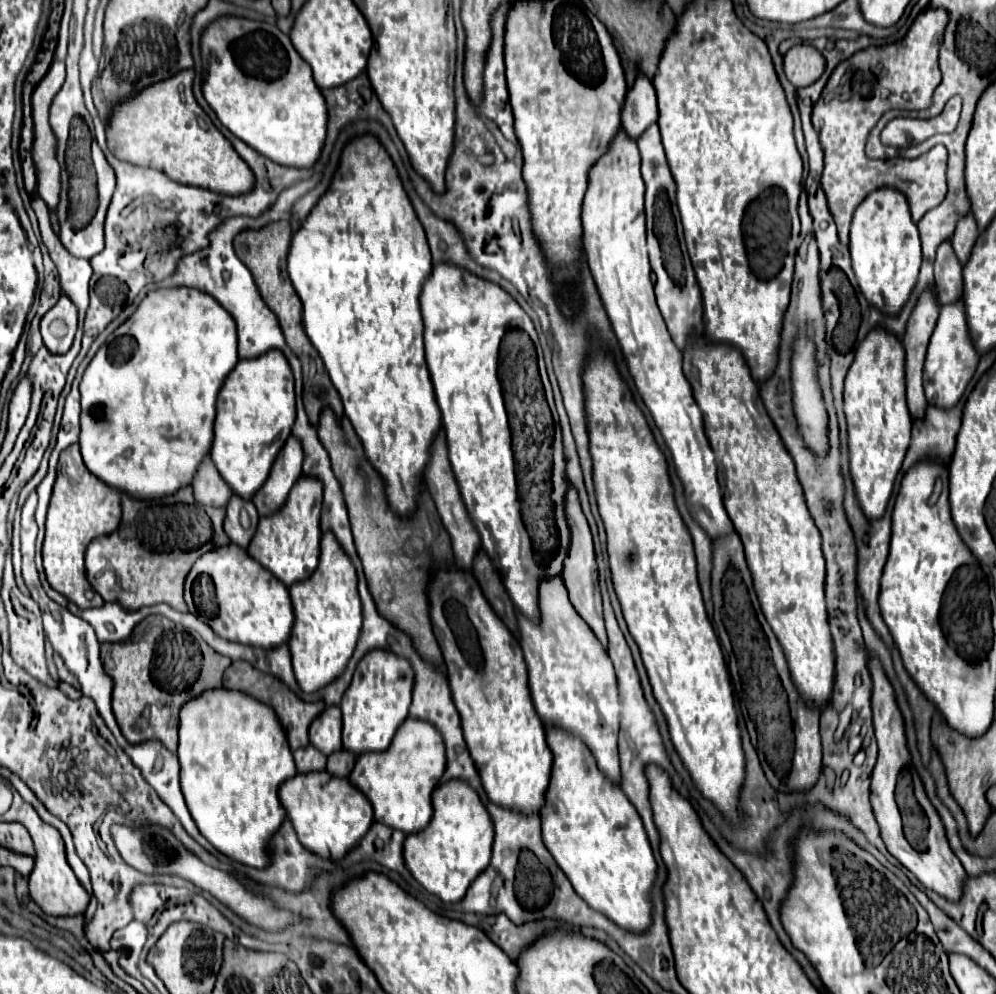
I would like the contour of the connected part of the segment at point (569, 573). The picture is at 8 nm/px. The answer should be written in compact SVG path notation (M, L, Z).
M567 481L567 491L565 491L565 515L567 515L567 525L571 531L571 545L567 549L567 557L563 561L563 581L569 591L569 599L575 605L577 613L589 623L593 633L599 637L603 647L607 647L607 635L605 635L605 623L603 623L603 607L599 599L599 585L597 585L597 563L595 563L595 551L593 551L593 539L589 531L589 523L581 511L579 495L577 489L571 481Z

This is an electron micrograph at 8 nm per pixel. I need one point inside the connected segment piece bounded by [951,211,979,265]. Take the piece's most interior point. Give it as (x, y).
(966, 232)

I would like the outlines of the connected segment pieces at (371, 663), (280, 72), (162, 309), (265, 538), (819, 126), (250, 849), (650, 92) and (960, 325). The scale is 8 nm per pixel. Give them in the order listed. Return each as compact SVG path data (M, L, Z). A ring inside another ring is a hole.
M373 649L363 655L359 661L351 685L343 693L341 711L343 711L343 747L353 751L355 755L367 751L385 751L397 731L397 727L405 721L411 691L413 691L415 673L411 663L405 657L393 655L391 651Z
M221 15L213 19L201 33L201 57L207 63L203 81L203 97L215 111L217 119L249 147L257 147L261 155L275 159L289 167L311 167L321 153L327 129L327 107L323 95L313 81L311 67L295 51L289 35L277 25L265 21L251 21L235 15Z
M153 289L147 293L147 297L139 303L137 311L123 323L119 325L113 335L107 337L105 345L101 345L99 355L93 357L93 361L87 365L83 379L81 379L81 455L87 465L87 469L97 475L101 481L105 481L111 487L117 487L119 491L127 491L131 497L163 497L175 493L179 487L191 483L193 473L201 459L209 453L211 441L213 441L213 421L215 421L215 399L217 393L229 375L229 371L235 367L239 361L237 357L237 327L231 315L207 293L199 289Z
M301 475L287 495L287 501L273 515L261 517L257 533L253 535L247 551L265 569L269 569L285 585L307 579L319 563L319 513L323 501L323 483L313 475Z
M925 9L925 11L923 11L923 13L919 13L919 17L917 17L917 19L913 21L913 25L911 25L911 29L907 31L907 35L905 35L905 39L903 39L903 41L899 41L899 43L893 43L893 45L883 45L883 47L869 47L869 49L863 49L863 51L857 51L857 53L855 53L853 57L849 57L849 59L845 59L845 61L841 61L841 63L839 63L839 65L835 67L835 71L831 73L831 77L829 77L829 81L827 81L827 85L825 85L825 89L823 89L823 95L821 95L821 99L819 99L819 101L817 101L815 105L813 105L813 127L817 129L817 133L819 133L819 139L821 139L821 147L823 147L823 151L825 151L825 169L823 169L823 179L821 179L821 183L823 183L823 189L825 189L825 193L827 193L827 201L829 201L829 209L831 209L831 213L833 213L833 217L835 217L835 223L837 223L837 227L839 227L839 237L841 237L841 243L843 243L843 245L847 245L847 243L849 243L849 225L851 225L851 217L853 217L853 211L857 209L857 205L859 205L859 203L861 203L861 201L863 201L863 199L865 199L865 197L867 197L867 195L869 195L871 191L875 191L875 189L879 189L881 185L893 185L893 187L897 187L897 189L901 189L901 191L905 193L905 197L907 197L907 201L909 201L909 207L911 207L911 215L913 215L913 221L915 221L915 223L917 223L917 221L919 221L919 219L921 219L921 217L925 215L925 211L929 211L929 209L933 209L933 207L937 207L937 205L939 205L939 203L943 201L943 197L945 197L945 193L947 193L947 179L945 179L945 171L947 171L947 149L945 149L943 145L935 145L933 149L929 149L929 151L927 151L925 155L919 155L917 159L887 159L887 161L881 161L881 159L869 159L869 157L865 155L865 141L867 141L867 135L869 135L869 131L871 131L871 129L875 127L875 123L879 121L879 117L881 117L881 115L883 115L885 111L889 111L889 109L893 107L893 103L911 103L911 101L913 101L913 103L923 103L923 101L927 103L927 101L931 99L931 97L929 97L929 87L937 87L937 85L941 83L941 71L939 71L939 65L937 65L937 55L939 55L939 47L941 47L941 39L943 39L943 33L945 33L945 27L947 27L947 21L949 21L949 13L947 13L945 9ZM825 93L839 93L839 95L843 93L843 97L847 97L847 93L855 93L857 97L855 97L855 95L851 95L851 97L849 97L847 101L841 101L841 97L839 97L839 95L831 99L831 97L825 97Z
M207 689L191 699L181 709L179 719L179 763L181 763L181 791L185 803L205 839L227 857L261 869L267 867L269 839L283 823L285 807L279 801L279 785L297 775L293 753L287 735L269 705L263 705L251 695L231 689Z
M639 71L635 77L635 83L631 89L627 89L623 111L621 111L621 125L625 131L639 139L641 131L647 129L647 125L657 121L657 97L651 79Z
M957 299L955 303L941 307L939 321L937 321L931 341L929 341L925 371L923 371L927 403L939 405L939 407L953 407L965 393L965 387L971 381L971 377L977 369L977 363L979 363L979 353L975 353L975 347L971 343L967 317L963 311L963 299Z

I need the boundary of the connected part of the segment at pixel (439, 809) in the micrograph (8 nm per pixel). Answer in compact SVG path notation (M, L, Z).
M451 779L449 783L441 783L433 791L433 819L425 827L425 831L419 831L415 835L407 835L403 857L405 857L407 869L413 873L413 877L429 893L441 897L447 903L455 903L455 901L461 901L463 899L463 895L465 895L467 887L471 885L471 881L483 871L483 867L487 867L487 863L491 859L493 835L495 835L495 831L493 831L491 815L487 813L485 805L481 803L481 799L475 793L475 789L471 789L467 781Z

